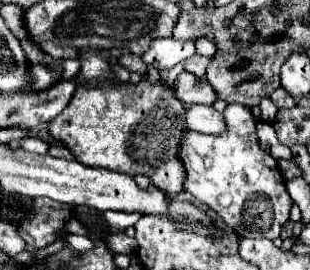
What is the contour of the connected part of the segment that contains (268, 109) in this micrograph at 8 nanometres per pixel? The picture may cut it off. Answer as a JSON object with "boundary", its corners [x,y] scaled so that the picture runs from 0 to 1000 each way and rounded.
{"boundary":[[[868,359],[845,367],[835,396],[842,404],[845,444],[855,452],[877,452],[897,411],[877,370]]]}

